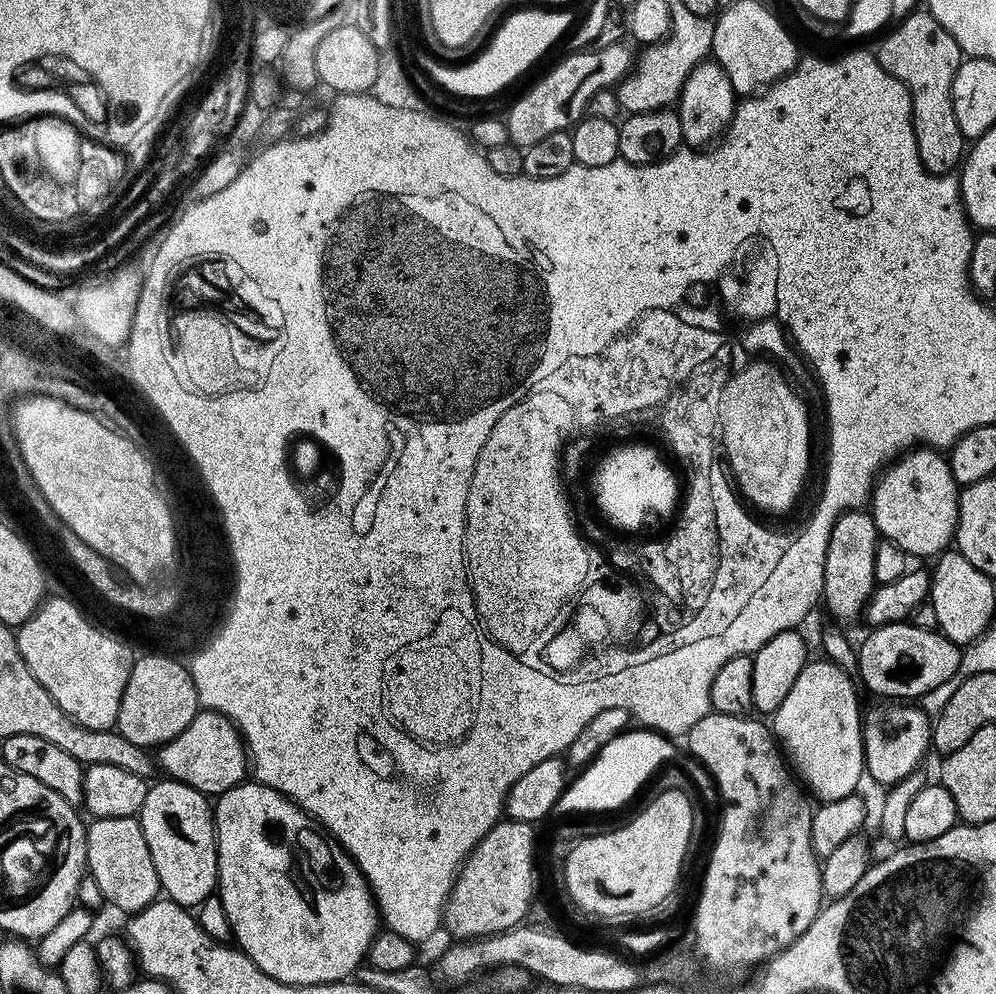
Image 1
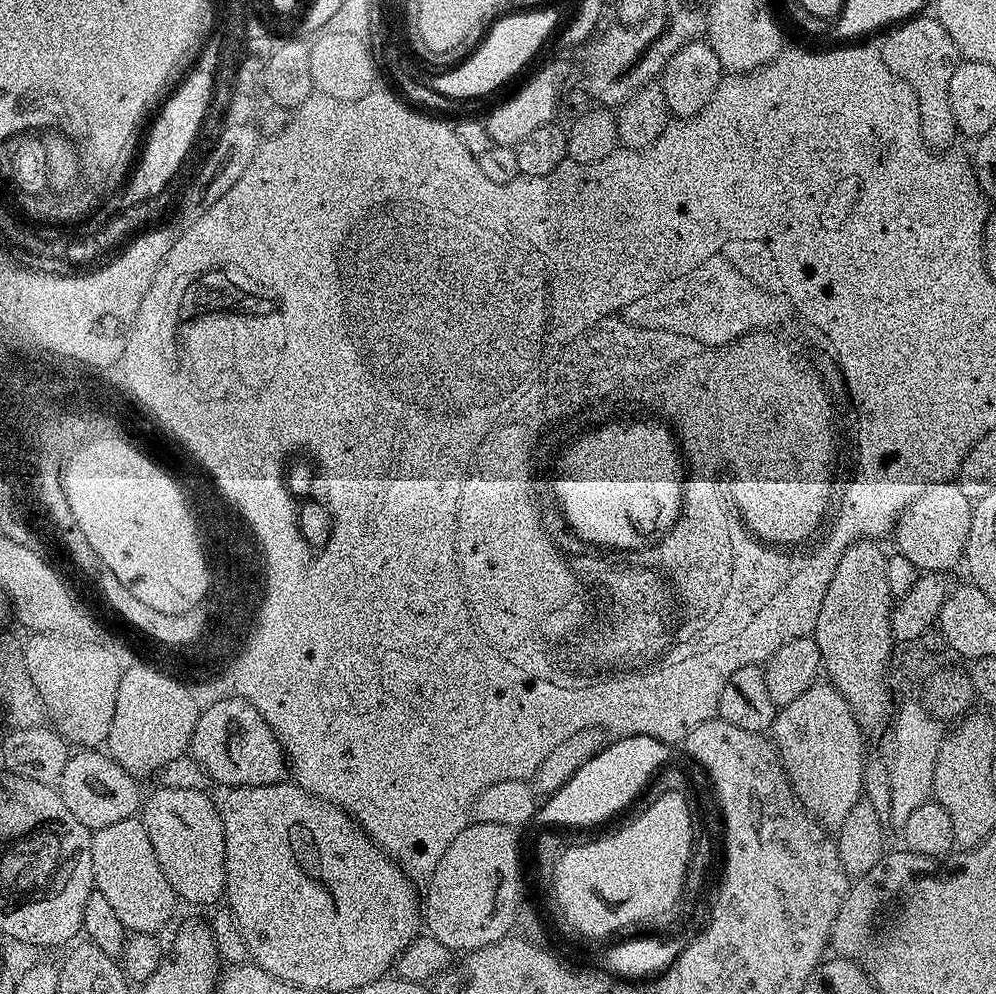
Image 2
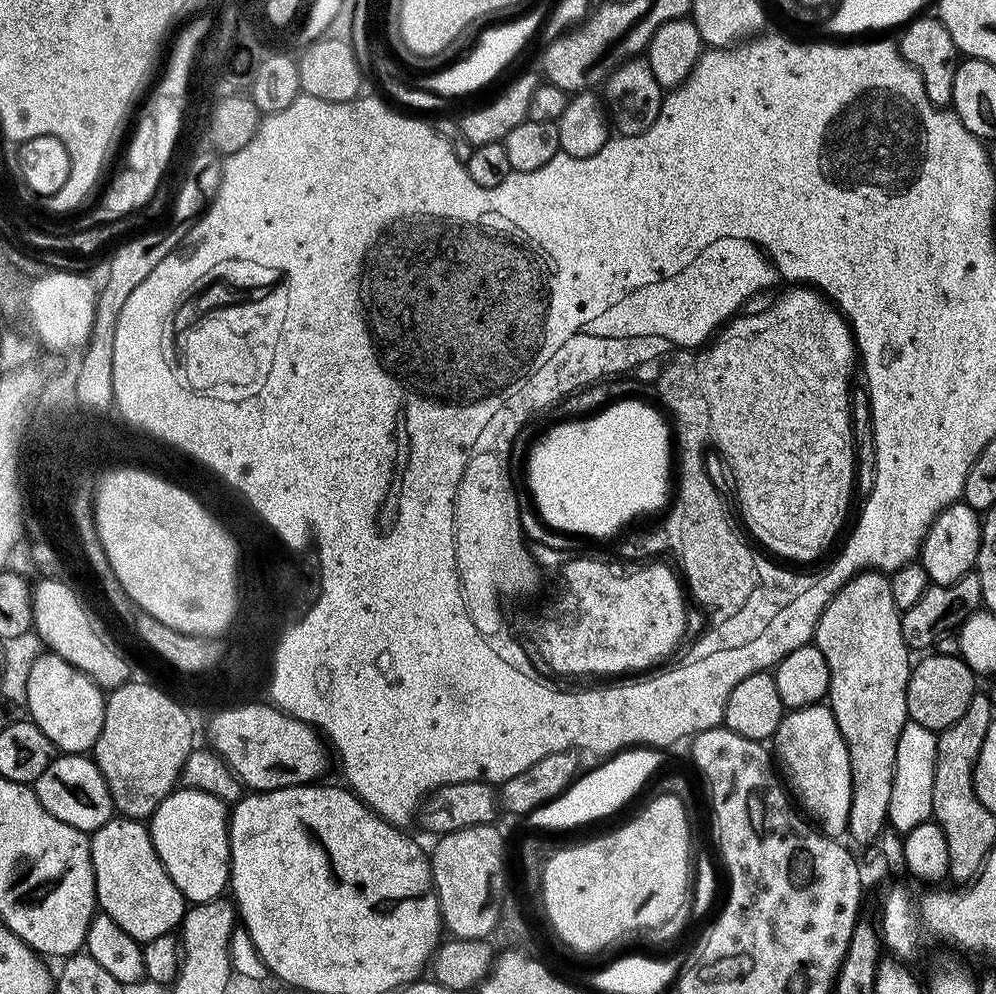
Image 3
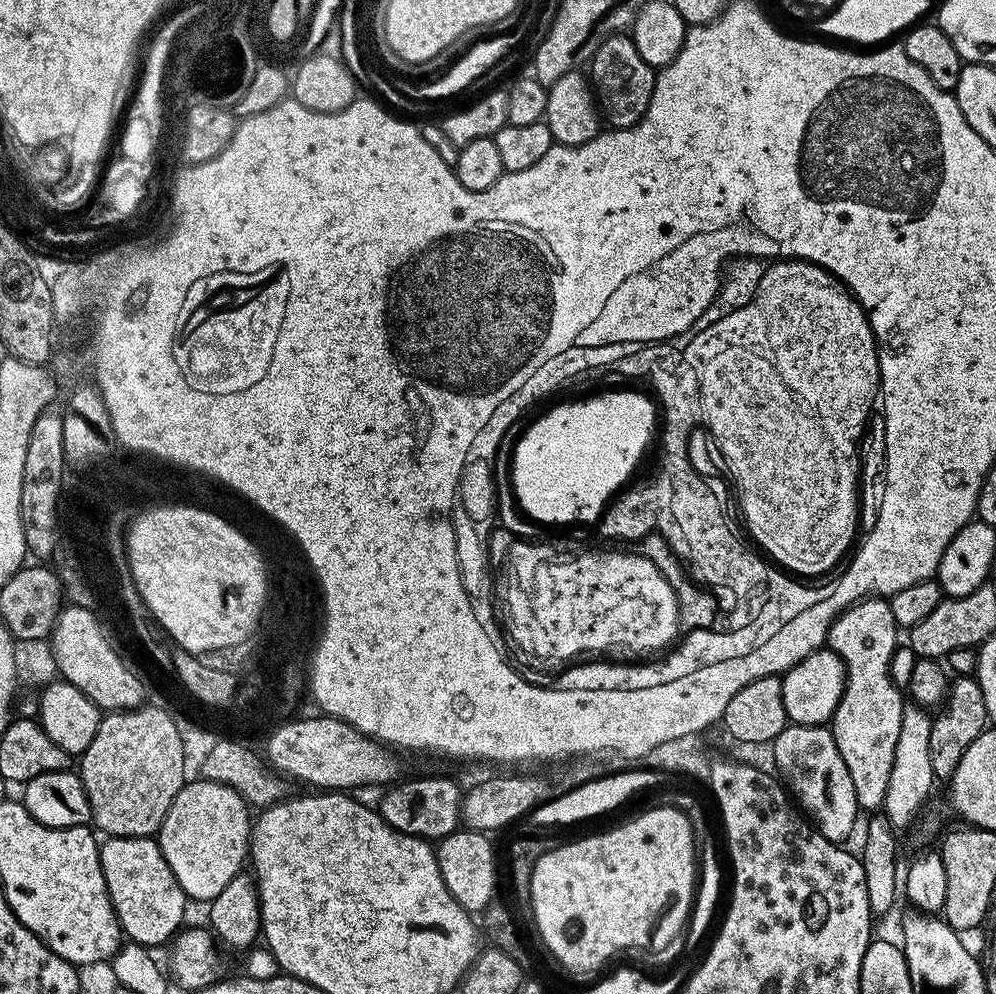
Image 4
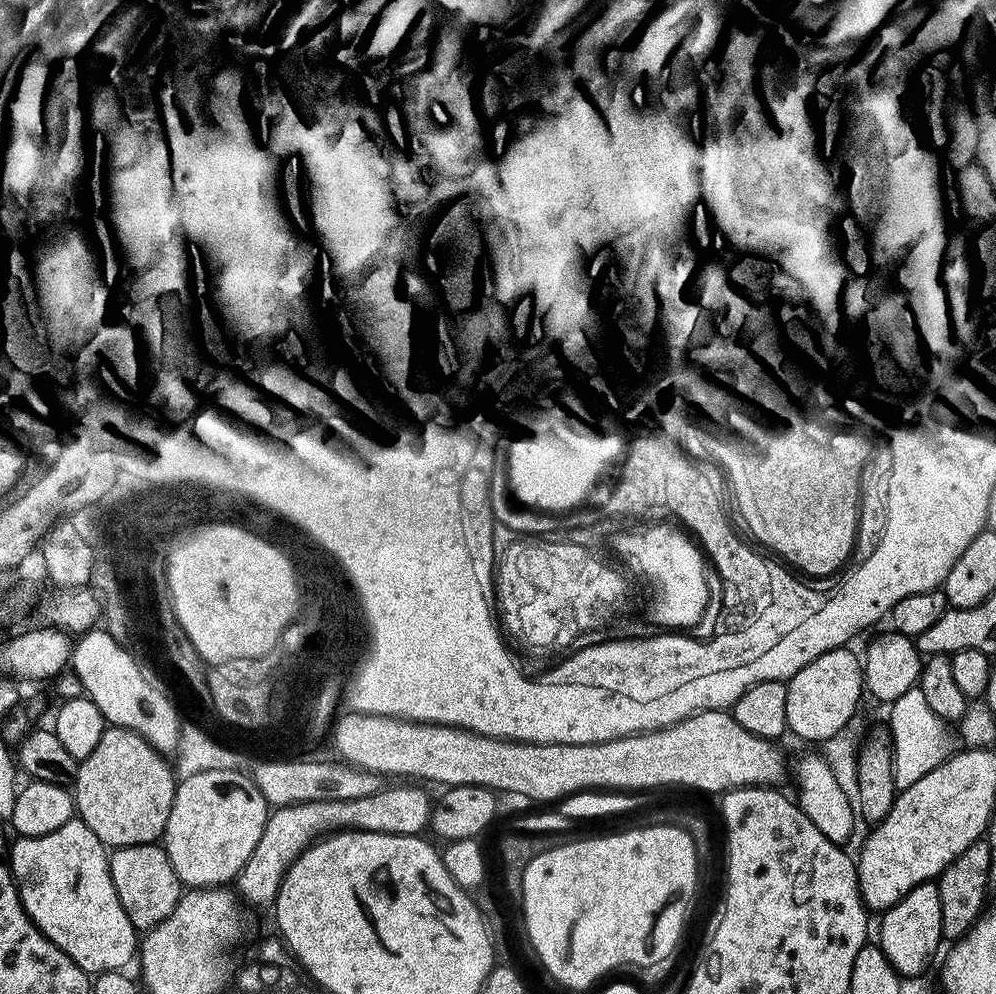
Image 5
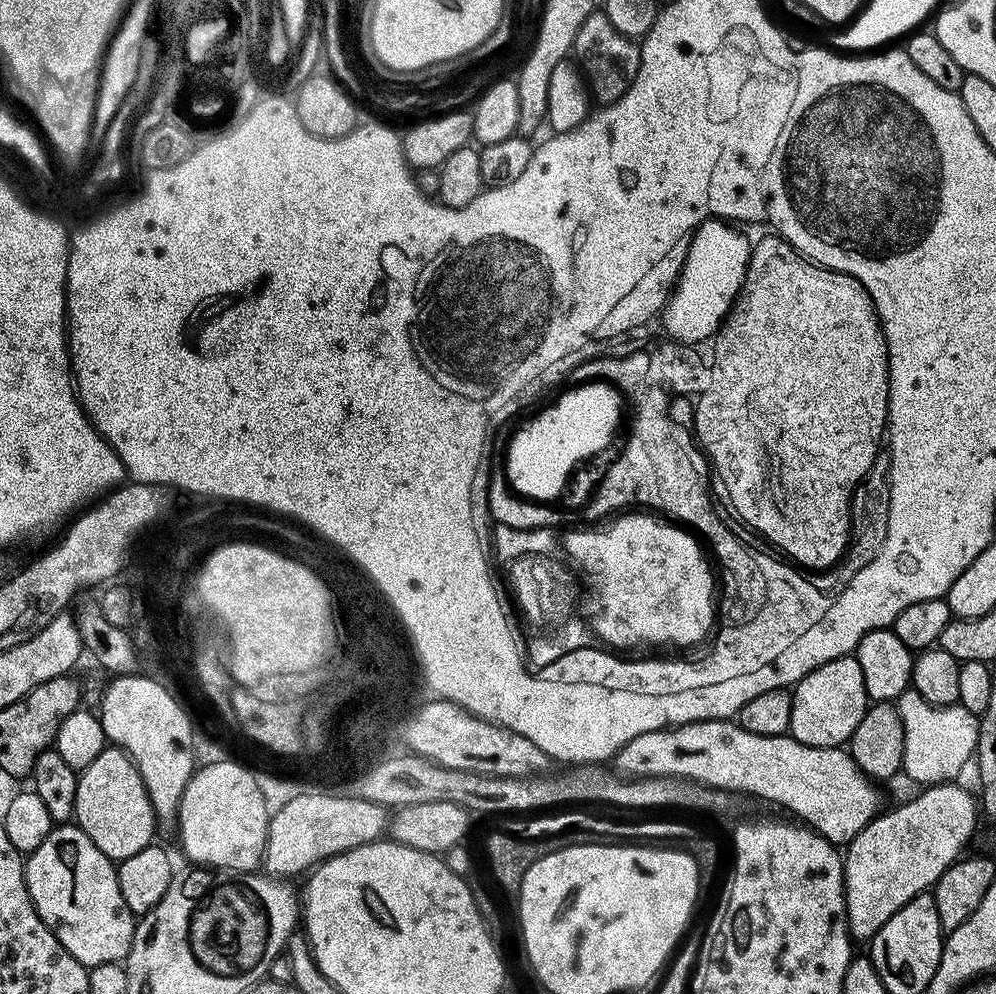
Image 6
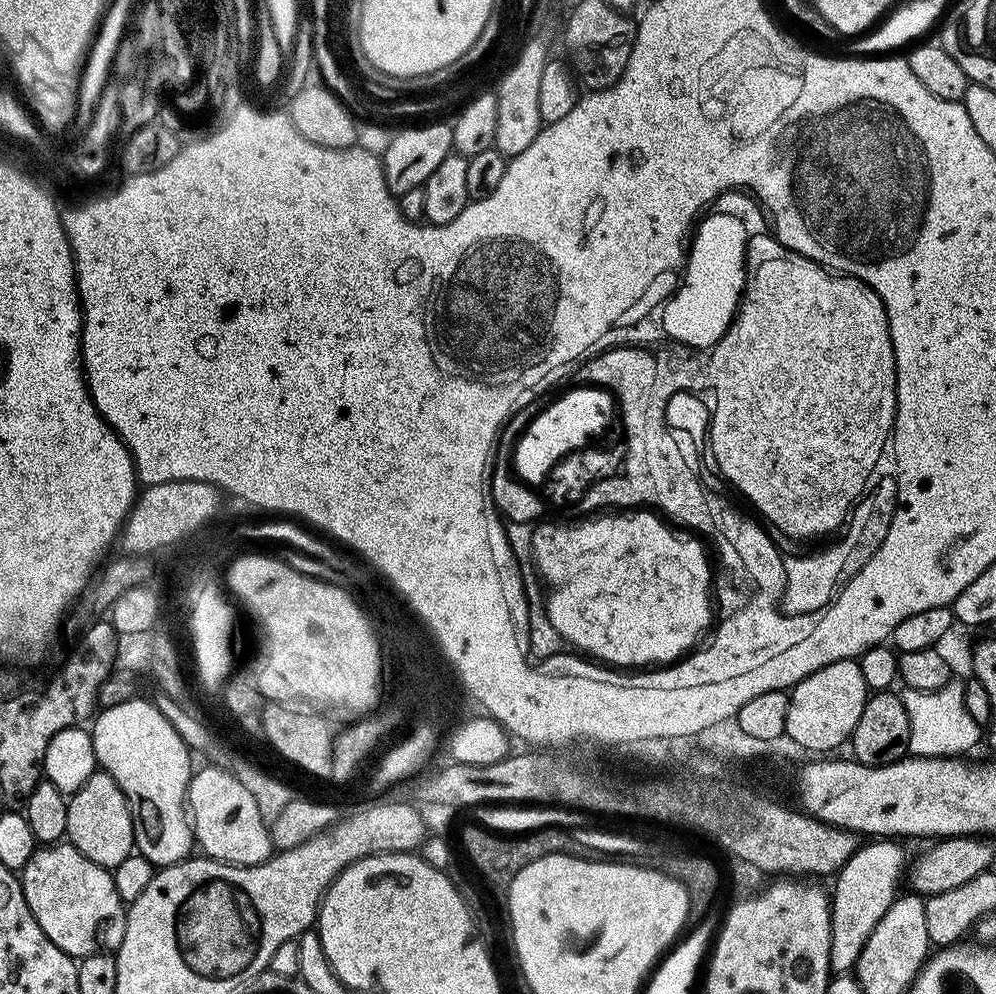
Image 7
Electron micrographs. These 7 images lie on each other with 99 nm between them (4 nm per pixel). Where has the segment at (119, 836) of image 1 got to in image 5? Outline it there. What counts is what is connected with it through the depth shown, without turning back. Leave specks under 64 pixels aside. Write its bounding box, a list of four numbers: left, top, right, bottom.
[108,843,182,930]

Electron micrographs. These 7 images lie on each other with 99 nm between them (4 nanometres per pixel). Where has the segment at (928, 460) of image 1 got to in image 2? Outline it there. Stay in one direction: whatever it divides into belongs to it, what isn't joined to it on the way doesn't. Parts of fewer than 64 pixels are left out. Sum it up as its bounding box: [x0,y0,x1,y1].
[895,480,973,572]

